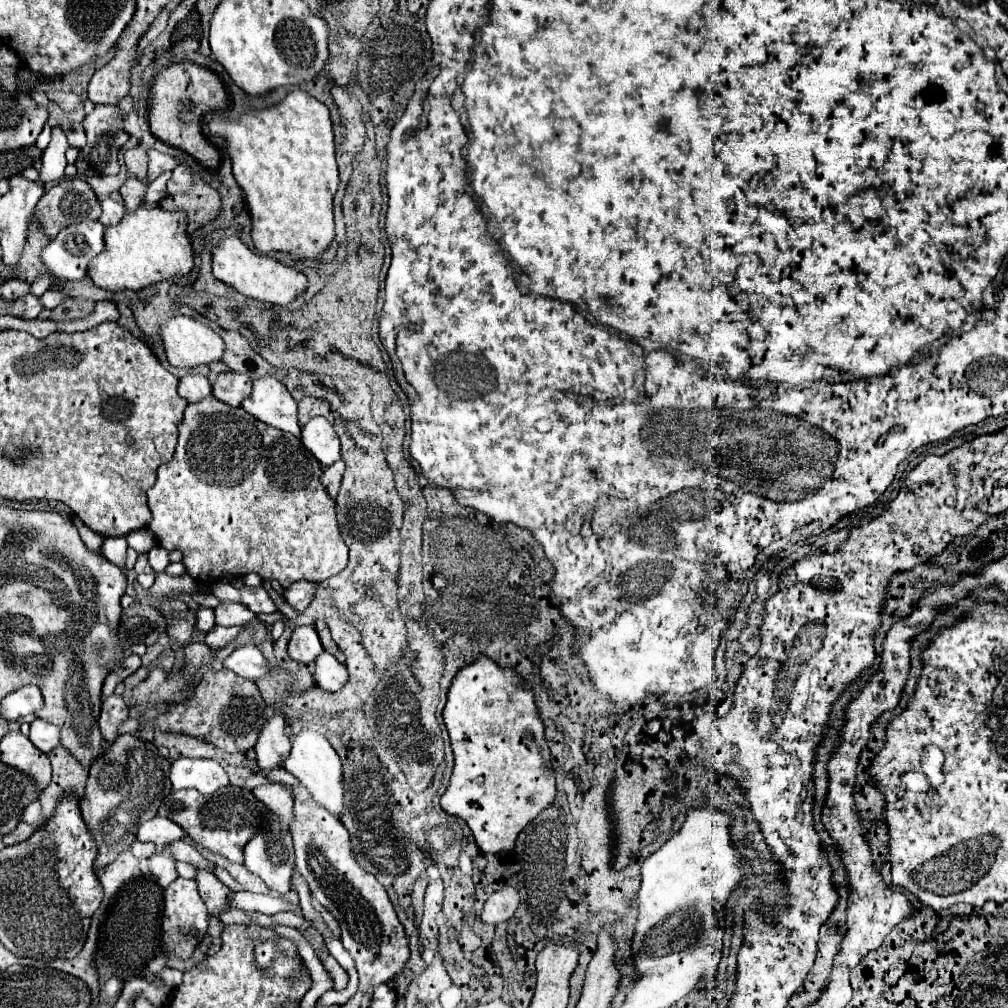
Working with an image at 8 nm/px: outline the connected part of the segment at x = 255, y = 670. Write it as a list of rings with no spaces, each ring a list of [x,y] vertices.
[[[246,644],[246,646],[234,650],[224,660],[224,668],[236,672],[238,676],[242,676],[246,680],[258,680],[270,672],[266,658],[254,644]]]

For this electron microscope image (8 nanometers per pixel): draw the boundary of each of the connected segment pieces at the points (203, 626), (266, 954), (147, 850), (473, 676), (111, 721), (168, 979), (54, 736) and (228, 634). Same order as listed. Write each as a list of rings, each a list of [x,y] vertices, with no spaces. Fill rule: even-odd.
[[[200,606],[196,612],[196,628],[198,630],[210,630],[214,626],[214,610]]]
[[[278,938],[278,940],[266,940],[266,942],[254,942],[254,966],[260,970],[266,970],[272,966],[272,960],[278,954],[284,954],[296,958],[298,946],[290,938]]]
[[[134,842],[132,844],[132,852],[138,856],[138,858],[148,858],[150,854],[156,852],[156,846],[154,844],[146,844],[146,842]]]
[[[478,656],[454,676],[444,706],[444,722],[454,750],[454,770],[450,786],[440,798],[442,810],[466,820],[484,854],[512,850],[520,830],[530,824],[542,808],[548,808],[556,796],[552,756],[532,688],[520,674],[516,674],[516,670],[502,668],[488,656]]]
[[[112,694],[102,702],[102,714],[100,714],[98,724],[100,724],[100,730],[108,744],[112,744],[118,738],[118,728],[128,718],[128,712],[130,712],[130,708],[122,700],[122,696]]]
[[[164,968],[162,972],[158,972],[158,980],[170,988],[176,988],[182,982],[182,972],[174,970],[174,968]]]
[[[34,718],[30,724],[30,740],[42,752],[50,752],[52,748],[60,746],[60,728],[46,720]]]
[[[214,626],[214,628],[206,634],[206,644],[212,646],[212,648],[223,648],[230,640],[234,640],[234,638],[238,636],[240,630],[242,630],[242,628],[236,628],[236,626],[232,626],[232,628]]]

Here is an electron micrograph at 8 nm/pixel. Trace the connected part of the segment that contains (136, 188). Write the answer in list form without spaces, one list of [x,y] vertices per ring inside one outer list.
[[[128,178],[122,188],[120,188],[120,194],[124,198],[124,204],[126,204],[126,210],[128,212],[136,212],[140,206],[142,206],[142,200],[140,196],[144,196],[144,188],[146,188],[146,182],[138,180],[138,178]]]

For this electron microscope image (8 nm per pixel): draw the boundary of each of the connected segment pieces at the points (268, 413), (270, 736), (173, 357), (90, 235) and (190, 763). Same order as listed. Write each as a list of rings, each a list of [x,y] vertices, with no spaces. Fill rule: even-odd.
[[[264,376],[254,382],[254,390],[242,402],[242,408],[264,424],[290,432],[294,436],[300,434],[296,400],[290,396],[286,386],[272,376]]]
[[[274,710],[272,716],[268,718],[266,726],[262,728],[258,744],[254,748],[258,768],[264,774],[276,770],[276,768],[282,768],[284,756],[288,756],[288,752],[290,752],[290,740],[284,734],[284,728],[286,728],[284,718],[280,716],[278,710]]]
[[[176,316],[162,326],[162,342],[172,366],[196,368],[222,360],[224,340],[202,322]]]
[[[84,220],[80,224],[72,224],[58,232],[56,238],[52,238],[46,248],[42,250],[42,262],[48,266],[50,274],[58,280],[82,280],[86,278],[88,264],[94,256],[98,256],[104,250],[104,230],[106,226],[90,220]]]
[[[178,758],[170,766],[170,780],[174,790],[194,788],[200,794],[212,794],[228,786],[228,774],[216,760]]]

